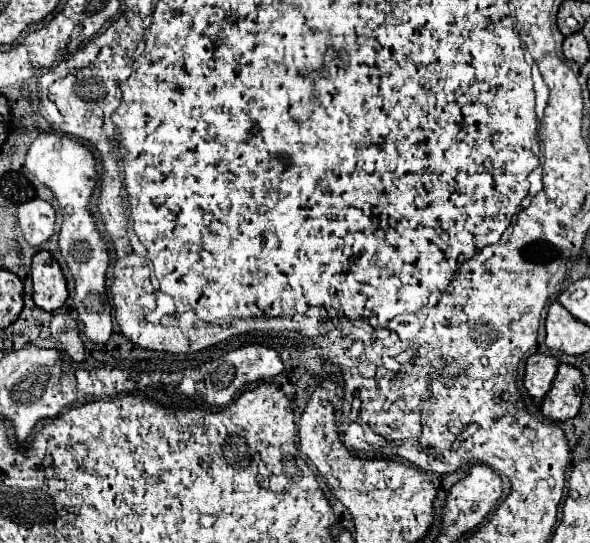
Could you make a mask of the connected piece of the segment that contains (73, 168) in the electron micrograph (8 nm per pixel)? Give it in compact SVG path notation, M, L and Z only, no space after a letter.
M41 133L33 145L29 147L27 169L37 175L41 183L45 183L65 207L63 225L59 233L59 249L63 259L67 261L73 279L75 279L75 307L79 313L79 321L83 323L85 335L95 343L105 343L111 337L111 303L107 301L107 267L109 267L109 247L103 235L95 227L95 219L89 211L89 199L97 185L97 167L95 157L73 137L59 133Z

